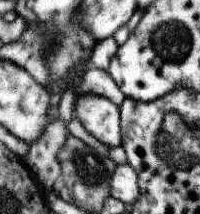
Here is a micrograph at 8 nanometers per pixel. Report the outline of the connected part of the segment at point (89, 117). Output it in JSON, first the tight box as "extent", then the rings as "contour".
{"extent":[73,93,121,147],"contour":[[[76,93],[73,110],[73,117],[90,136],[108,147],[119,146],[121,134],[118,106],[102,96]]]}

